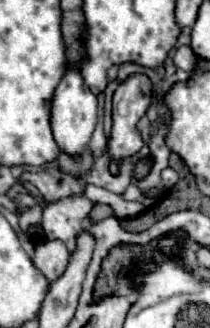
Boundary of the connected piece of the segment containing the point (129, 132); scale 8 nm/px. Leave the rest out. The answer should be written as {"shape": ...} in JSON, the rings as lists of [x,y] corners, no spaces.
{"shape":[[[146,74],[128,76],[114,92],[114,124],[112,138],[108,142],[108,152],[112,154],[112,158],[130,158],[144,146],[136,130],[136,122],[146,114],[150,100],[152,90]]]}

